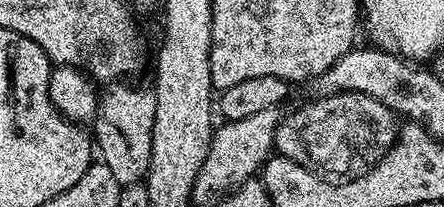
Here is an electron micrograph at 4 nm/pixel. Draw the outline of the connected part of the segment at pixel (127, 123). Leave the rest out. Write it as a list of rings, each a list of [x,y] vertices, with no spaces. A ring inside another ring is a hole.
[[[115,82],[101,93],[98,102],[98,115],[92,121],[92,136],[96,141],[96,152],[101,163],[116,174],[116,182],[123,186],[127,184],[141,184],[145,181],[150,169],[152,158],[152,126],[156,118],[156,98],[153,87],[133,88],[127,82]]]

